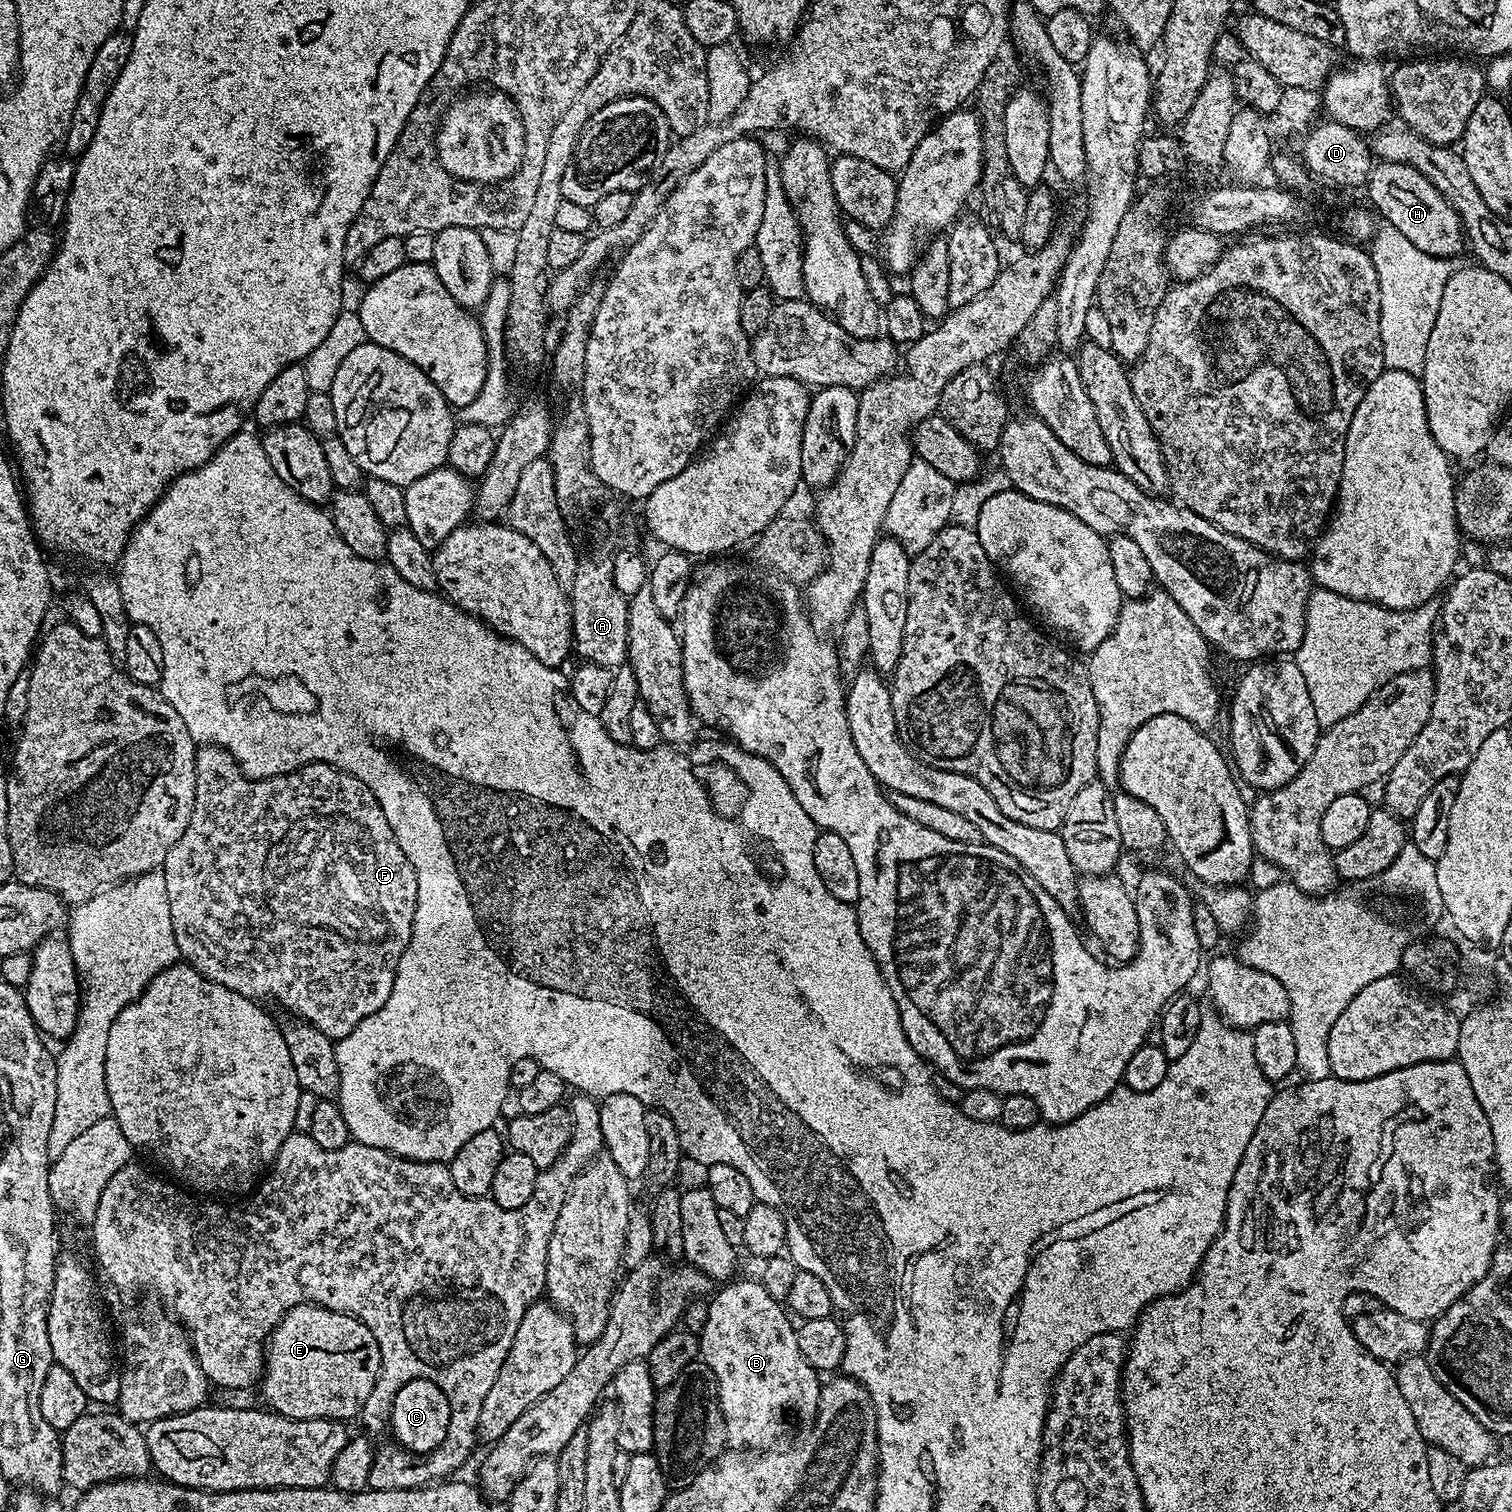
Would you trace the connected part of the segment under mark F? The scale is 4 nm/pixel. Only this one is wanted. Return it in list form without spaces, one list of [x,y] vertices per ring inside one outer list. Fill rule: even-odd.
[[[217,744],[197,747],[194,774],[194,810],[190,810],[190,822],[186,822],[182,838],[174,842],[162,865],[179,959],[210,982],[218,982],[257,1002],[273,1000],[286,1011],[293,1012],[290,1013],[293,1017],[311,1023],[333,1042],[342,1039],[354,1030],[358,1022],[362,1022],[362,1018],[370,1018],[370,1014],[386,1006],[386,998],[390,998],[390,990],[394,990],[398,962],[412,937],[414,910],[418,902],[418,878],[414,866],[410,866],[410,858],[402,854],[402,846],[398,846],[398,838],[394,838],[394,830],[390,830],[390,822],[386,822],[378,798],[374,798],[358,778],[333,764],[301,764],[293,772],[281,776],[250,780],[228,749],[219,748]]]

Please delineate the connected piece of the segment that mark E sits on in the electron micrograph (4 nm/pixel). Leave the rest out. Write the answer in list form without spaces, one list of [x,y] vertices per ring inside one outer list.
[[[299,1304],[281,1318],[266,1341],[266,1359],[262,1373],[262,1400],[279,1416],[295,1420],[338,1420],[348,1422],[359,1417],[363,1403],[374,1390],[380,1370],[380,1347],[370,1330],[360,1320],[344,1312],[317,1308],[315,1304]]]

